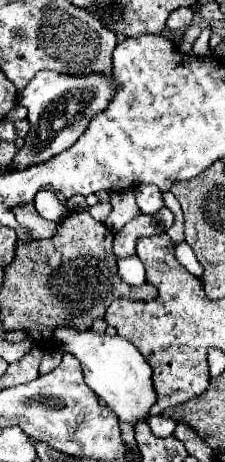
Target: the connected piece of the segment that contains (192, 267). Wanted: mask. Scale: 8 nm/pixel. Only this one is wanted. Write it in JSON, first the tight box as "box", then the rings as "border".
{"box":[176,242,202,278],"border":[[[180,242],[176,244],[176,258],[182,266],[186,266],[194,276],[202,278],[202,270],[200,270],[200,264],[196,262],[196,256],[192,252],[192,248],[186,244],[186,242]]]}

